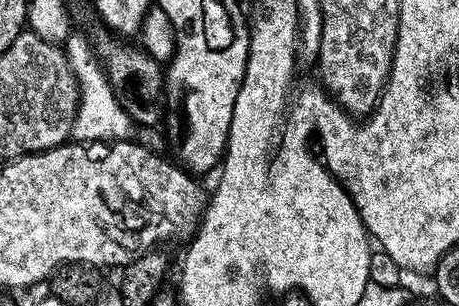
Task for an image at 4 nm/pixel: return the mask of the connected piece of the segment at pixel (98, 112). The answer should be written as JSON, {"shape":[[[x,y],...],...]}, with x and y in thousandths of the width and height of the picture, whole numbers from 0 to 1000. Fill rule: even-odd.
{"shape":[[[166,111],[153,114],[142,131],[137,154],[176,297],[155,435],[157,454],[168,464],[244,464],[283,454],[285,435],[281,428],[294,418],[294,395],[272,363],[272,350],[264,343],[253,301],[237,278],[237,258],[229,248],[229,225],[220,219],[220,199],[211,193],[211,173],[203,167],[196,121],[192,114],[187,121],[166,118]]]}

